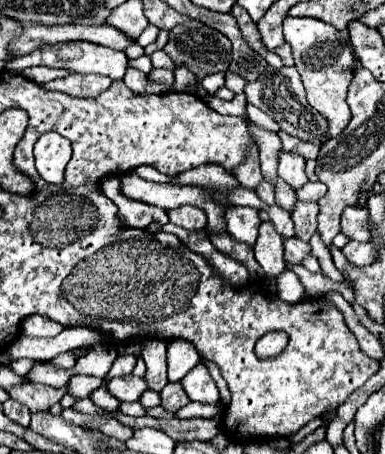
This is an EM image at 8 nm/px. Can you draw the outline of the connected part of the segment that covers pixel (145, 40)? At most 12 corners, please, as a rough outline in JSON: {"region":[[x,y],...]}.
{"region":[[150,24],[136,42],[144,48],[156,40],[158,30]]}

